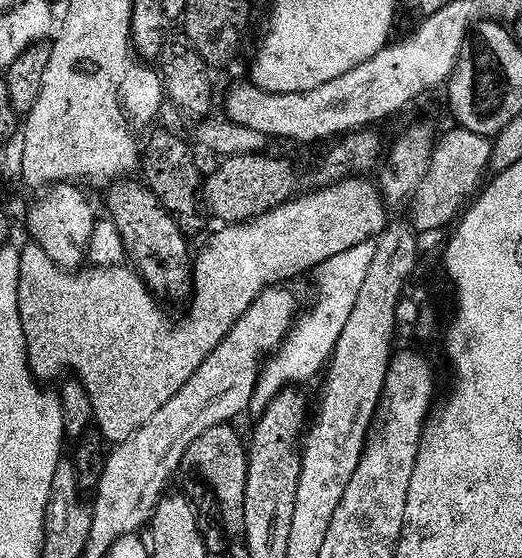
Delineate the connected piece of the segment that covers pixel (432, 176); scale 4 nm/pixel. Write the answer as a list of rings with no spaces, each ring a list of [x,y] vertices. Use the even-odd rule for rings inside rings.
[[[452,128],[441,142],[439,139],[435,143],[432,166],[410,203],[410,221],[417,231],[440,230],[443,226],[453,225],[456,213],[458,216],[469,205],[473,195],[481,189],[485,181],[484,173],[489,173],[491,167],[492,147],[493,143],[489,139],[459,128]]]

